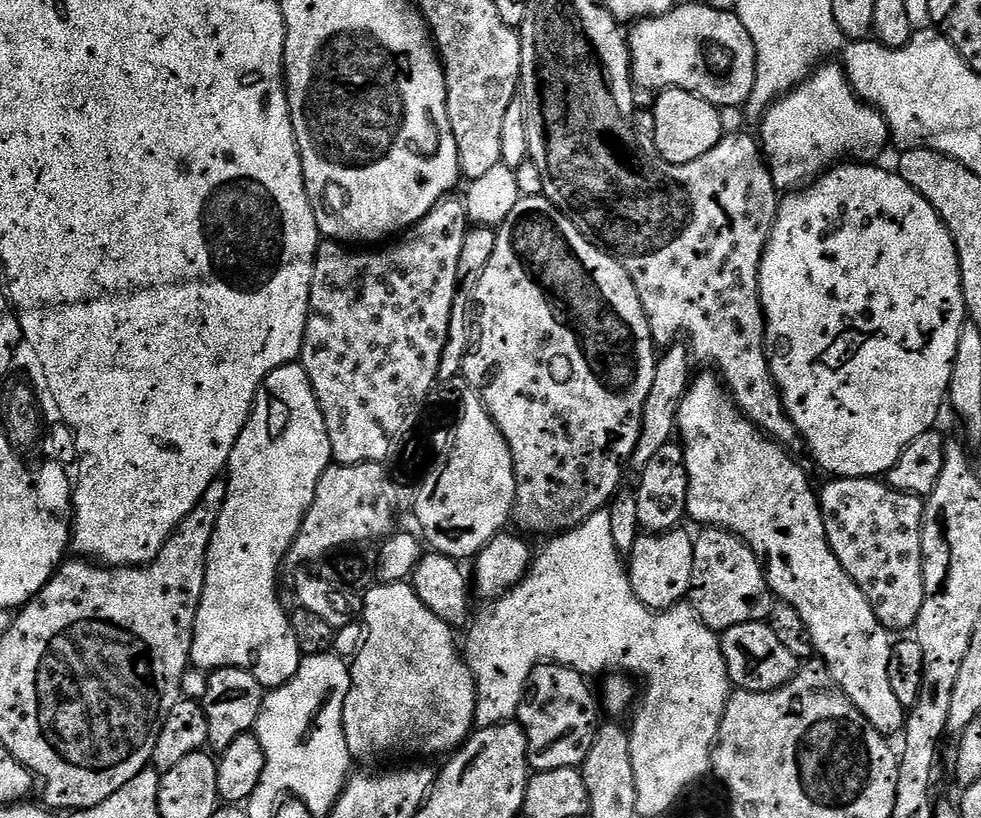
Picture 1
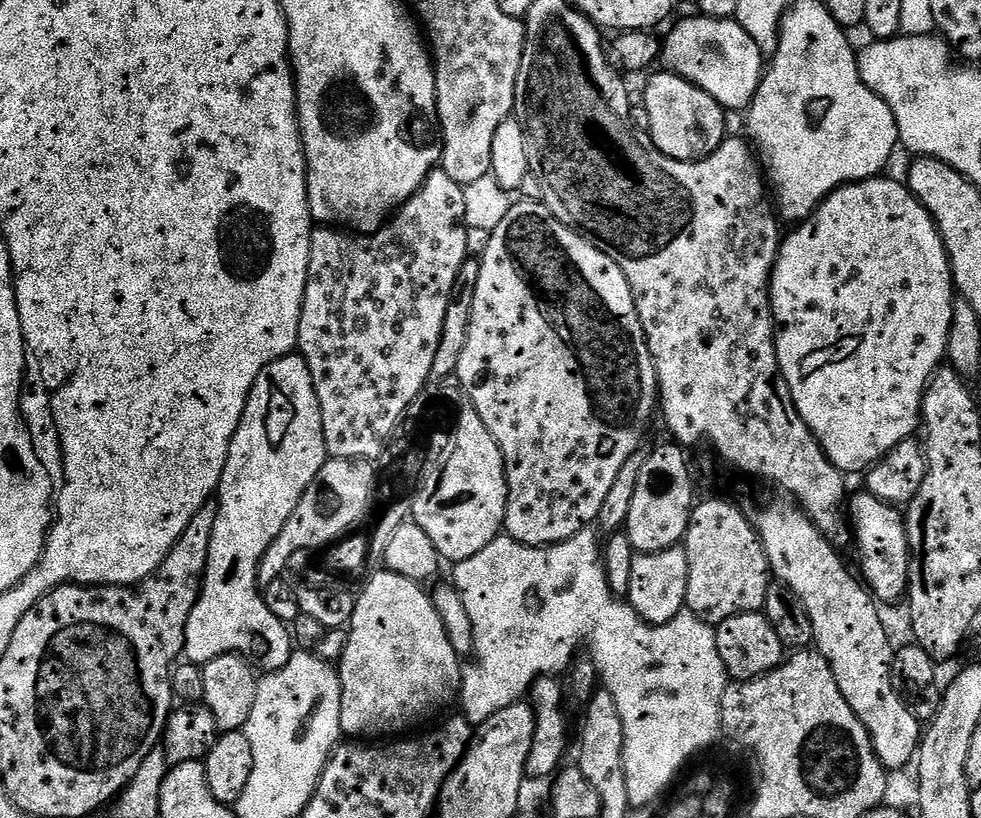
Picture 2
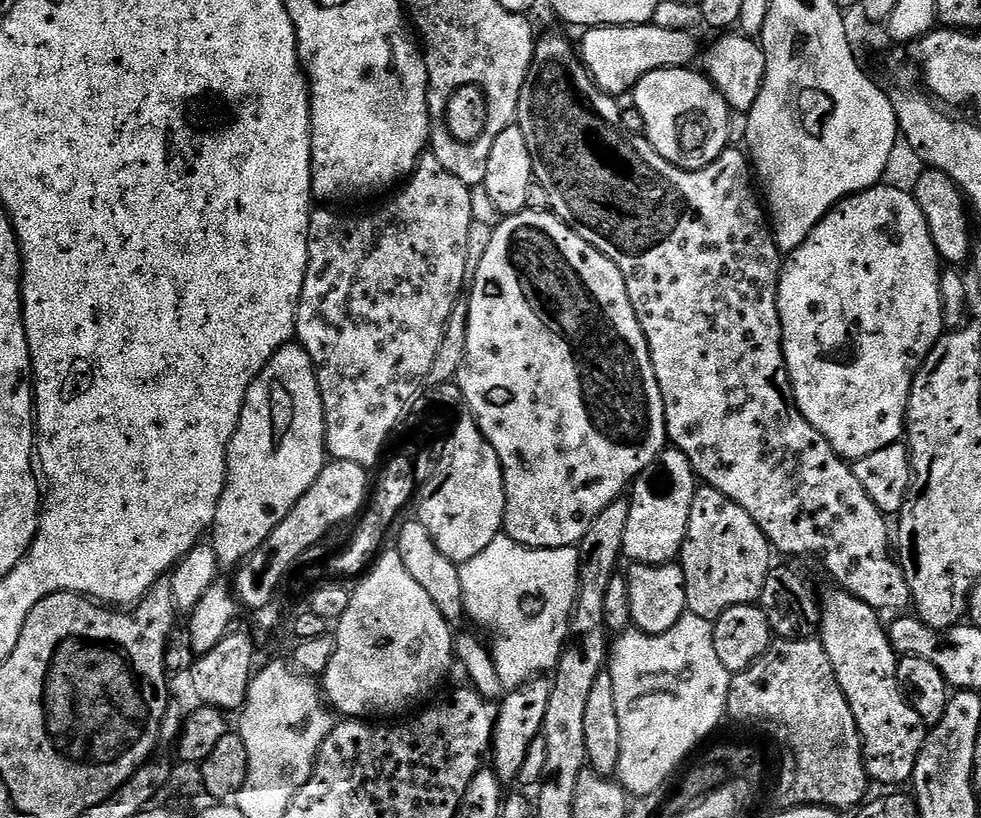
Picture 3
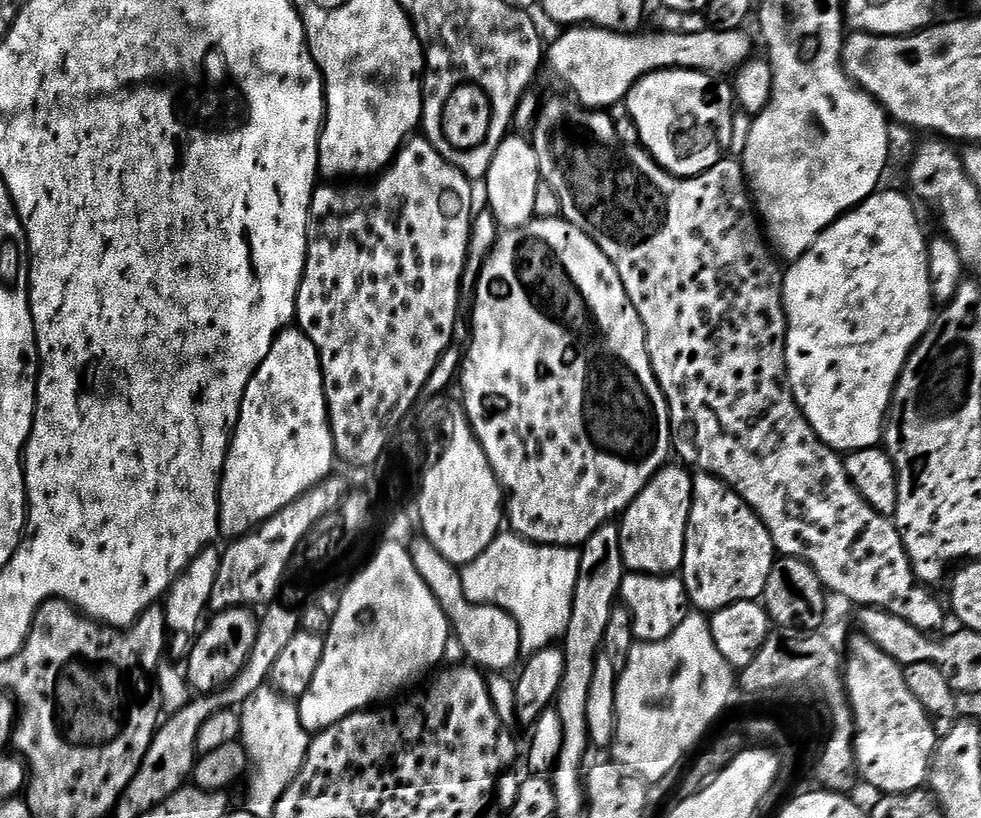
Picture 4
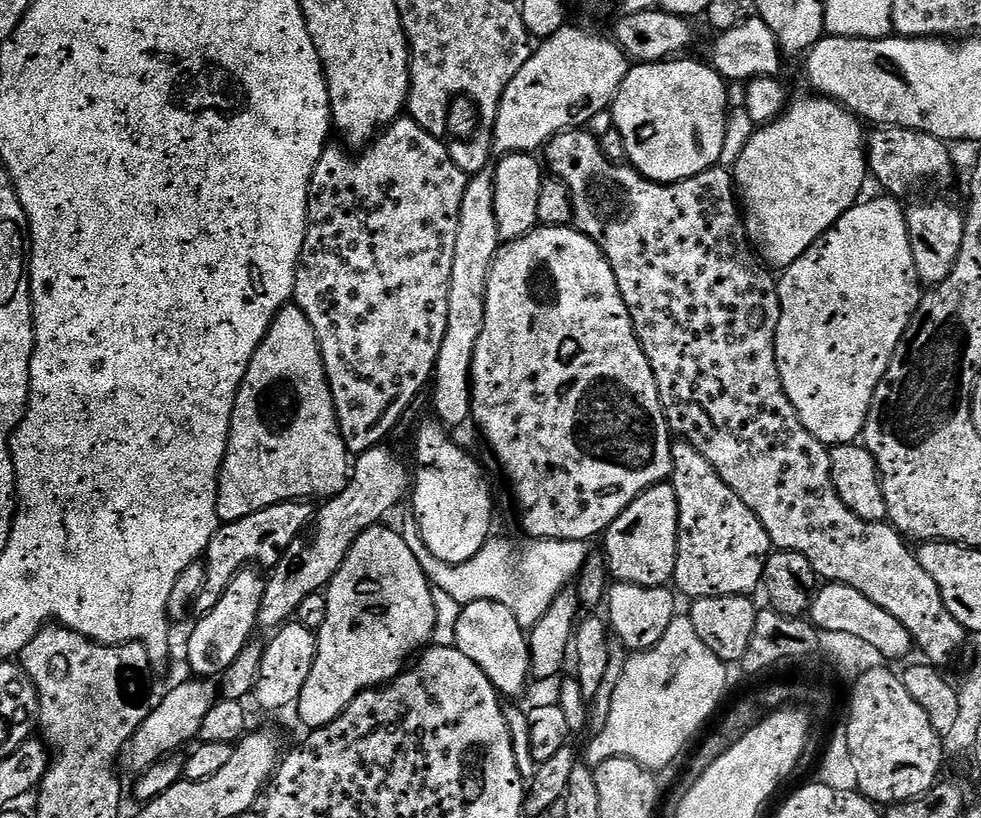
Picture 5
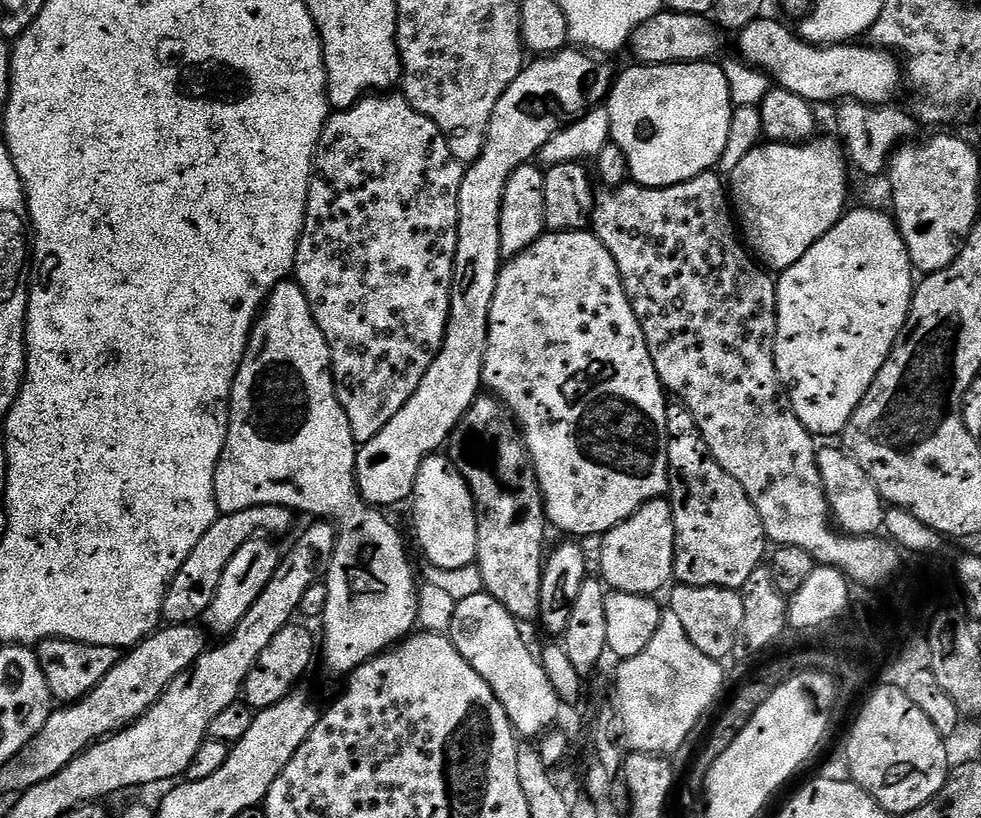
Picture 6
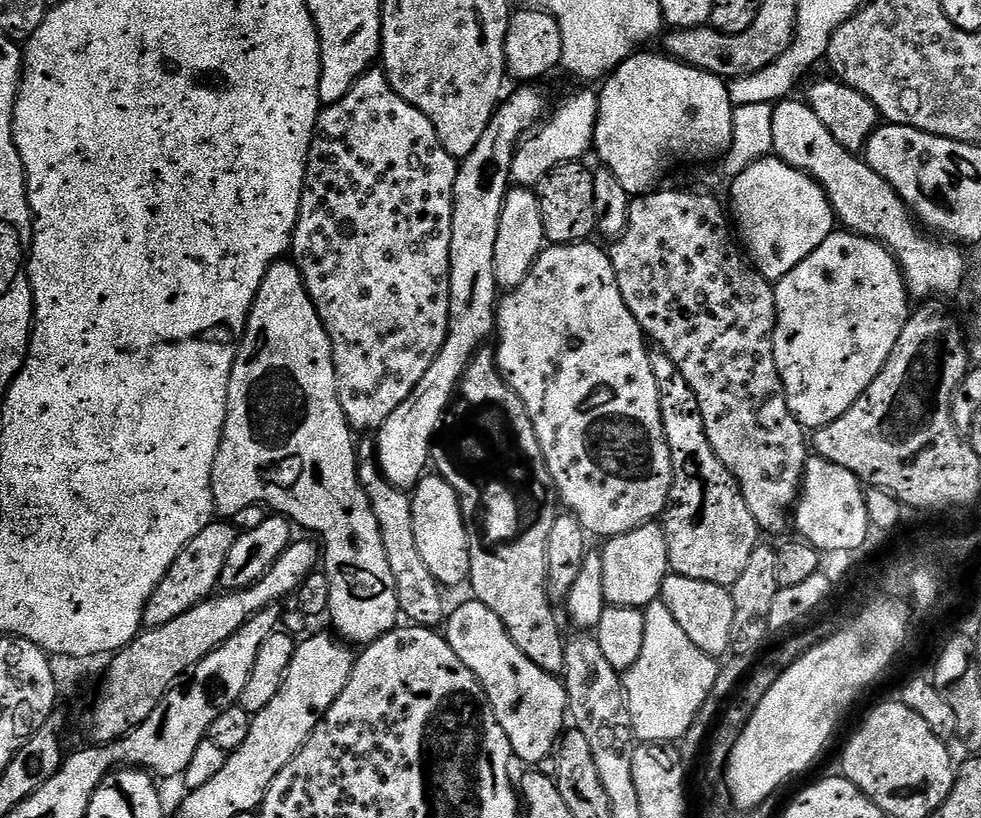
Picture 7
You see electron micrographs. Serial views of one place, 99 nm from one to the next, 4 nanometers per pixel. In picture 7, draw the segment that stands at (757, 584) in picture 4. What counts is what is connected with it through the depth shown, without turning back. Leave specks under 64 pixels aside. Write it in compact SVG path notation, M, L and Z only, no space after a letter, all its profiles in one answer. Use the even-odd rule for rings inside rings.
M659 350L651 353L650 366L658 382L662 430L666 430L666 442L670 446L672 459L672 489L668 495L668 507L662 517L662 527L668 543L668 567L678 576L731 586L738 582L742 570L746 570L750 554L754 554L757 544L761 543L762 533L754 522L754 514L750 514L750 506L746 506L746 498L740 493L740 484L732 477L730 470L726 470L718 454L714 454L710 438L706 438L702 406L698 406L698 398L694 390L690 390L690 382L682 378L682 370L678 370L678 366L670 362L667 354Z

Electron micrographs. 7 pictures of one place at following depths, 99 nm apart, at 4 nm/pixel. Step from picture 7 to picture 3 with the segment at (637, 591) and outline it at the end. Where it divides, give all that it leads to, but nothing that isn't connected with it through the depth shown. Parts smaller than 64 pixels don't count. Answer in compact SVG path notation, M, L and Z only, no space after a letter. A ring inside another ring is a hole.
M665 447L663 452L638 474L630 485L630 518L626 521L623 555L632 564L670 564L679 557L686 530L690 526L690 506L698 487L692 463L678 449Z

